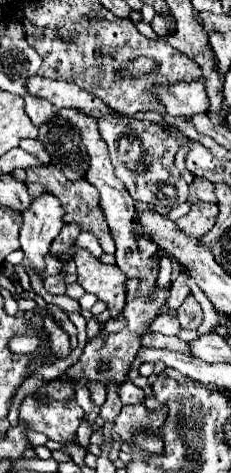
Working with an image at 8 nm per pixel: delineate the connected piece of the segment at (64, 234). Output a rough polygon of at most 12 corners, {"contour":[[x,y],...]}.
{"contour":[[64,225],[52,243],[52,255],[58,255],[74,245],[80,235],[76,225]]}

